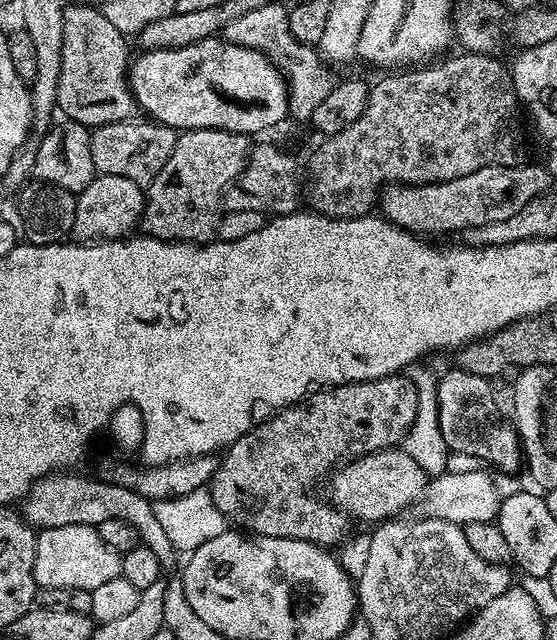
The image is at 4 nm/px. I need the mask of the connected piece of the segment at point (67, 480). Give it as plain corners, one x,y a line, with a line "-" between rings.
60,471
55,475
40,478
32,483
32,489
22,498
22,516
29,525
40,529
50,527
70,527
71,525
91,525
99,527
106,519
122,519
130,523
140,536
140,544
150,547
158,555
161,566
168,567
175,563
178,552
169,536
158,523
154,515
153,502
147,501
138,491
122,487
113,481
92,477
74,477
70,471

